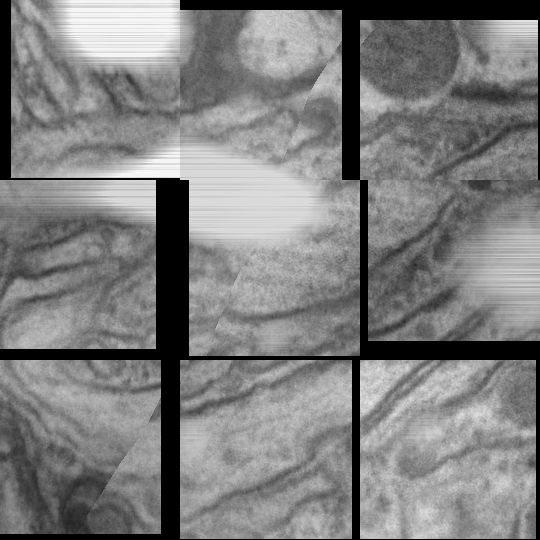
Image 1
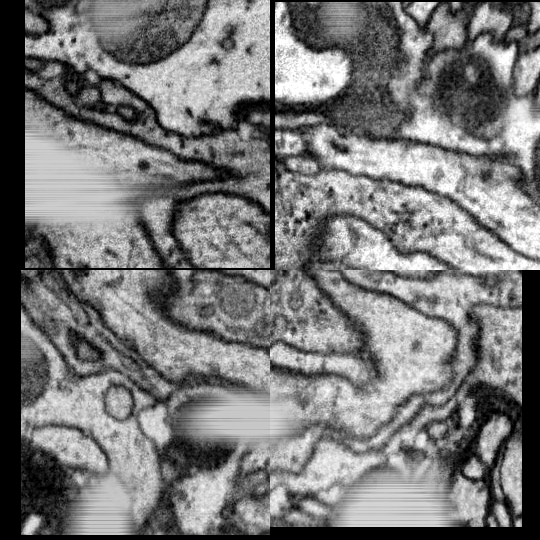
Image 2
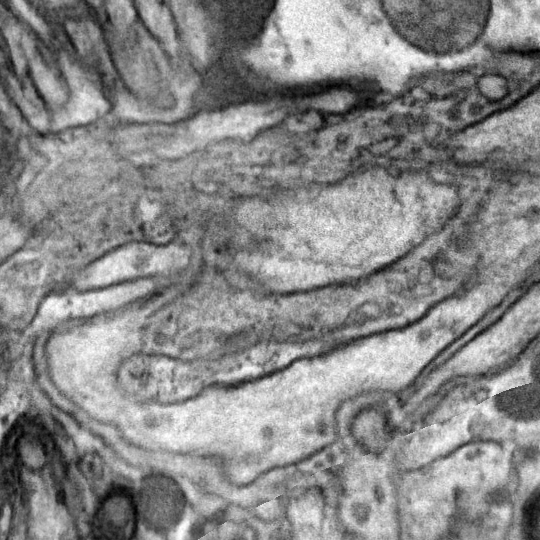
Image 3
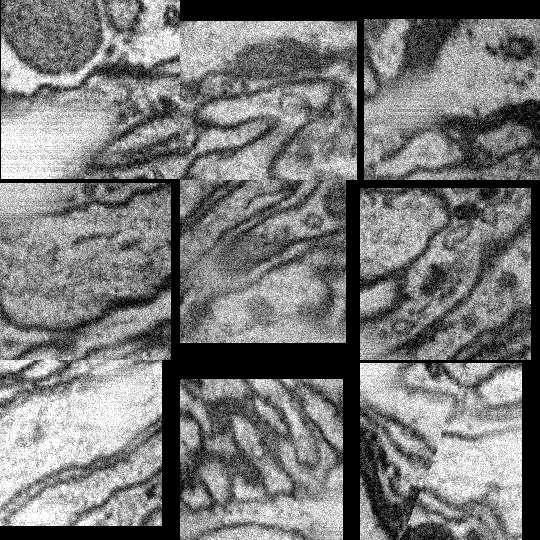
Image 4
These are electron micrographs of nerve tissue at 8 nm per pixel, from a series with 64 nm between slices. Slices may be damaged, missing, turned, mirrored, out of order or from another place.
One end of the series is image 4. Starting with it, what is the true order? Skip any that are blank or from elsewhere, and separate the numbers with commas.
4, 1, 3, 2

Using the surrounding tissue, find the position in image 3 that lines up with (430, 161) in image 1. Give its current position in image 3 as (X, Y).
(462, 115)

